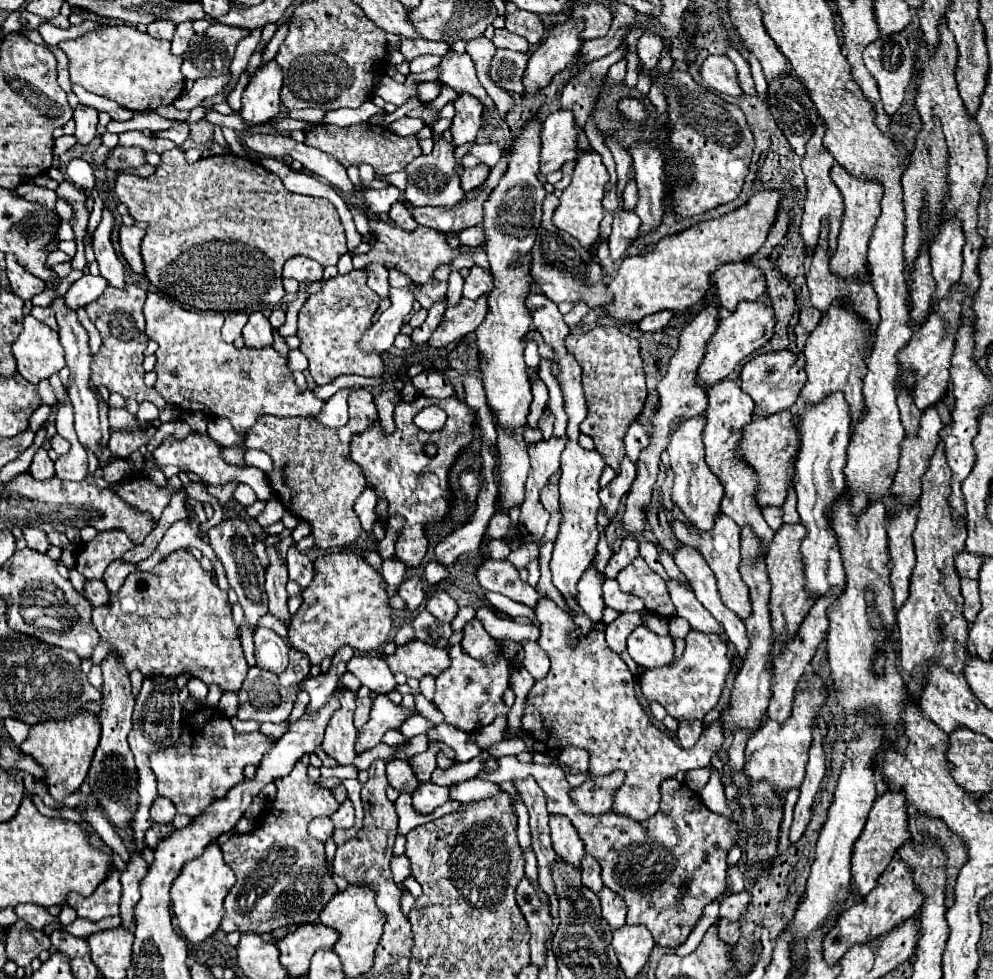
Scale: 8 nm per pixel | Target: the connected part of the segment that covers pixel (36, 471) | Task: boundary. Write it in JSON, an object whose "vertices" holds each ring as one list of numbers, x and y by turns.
{"vertices":[[37,448,35,456,33,456,33,462,31,462,31,466,29,466,29,472,31,472,31,476,35,476,37,480,47,480,47,478,53,478,53,476,55,476,53,460,49,460,45,448]]}

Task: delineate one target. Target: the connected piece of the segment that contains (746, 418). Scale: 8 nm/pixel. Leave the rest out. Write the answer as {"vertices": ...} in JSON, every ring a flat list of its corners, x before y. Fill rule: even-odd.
{"vertices":[[729,378,707,388,707,398,709,398,709,404,705,410,707,424,703,430,703,442,705,442,705,452,707,452,705,460,725,486,725,498,721,500,721,512,729,516,739,528,749,526,761,540,761,552,767,554,775,532,769,528,769,524,761,516,759,506,755,504,755,476,751,476,751,472,747,472,747,468,743,468,743,464,735,460,735,444,739,444,741,428,753,418,753,400,741,390,741,386,737,386,735,380,729,380]]}

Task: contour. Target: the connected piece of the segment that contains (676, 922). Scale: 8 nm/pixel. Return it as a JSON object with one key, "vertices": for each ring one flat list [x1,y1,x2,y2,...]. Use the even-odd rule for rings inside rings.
{"vertices":[[515,756,497,758,497,770,479,770,477,778,491,782,523,780,533,776,547,796,547,808,551,814,565,814,575,826,585,850,601,862,603,884,617,892,627,902,627,924,643,924,653,934,655,944,679,946,689,936,695,922,701,918,703,908,725,890,725,858,727,852,739,842,737,822,711,812,701,798,675,778,667,778,661,784,661,808,647,820,647,828,641,822,627,820,607,812,603,816,587,816,571,804,567,792,571,786,565,780,565,772,559,766,541,766,535,762,519,762],[683,880,691,880,683,904,677,904,675,896,683,886]]}

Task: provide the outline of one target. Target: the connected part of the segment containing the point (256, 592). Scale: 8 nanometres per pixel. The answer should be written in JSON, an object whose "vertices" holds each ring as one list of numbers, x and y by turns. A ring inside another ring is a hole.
{"vertices":[[233,510,225,512,225,518,213,526,209,530,209,540,211,540,211,546,215,550,215,554,221,558,223,566,225,566,225,572,227,572,227,580,229,580,229,586,237,592,239,596,239,604,243,606,243,612,245,612,245,622,255,628,257,626,257,620,267,614,267,592,265,592,265,570,253,550,253,534,251,534,251,528,249,528,249,522,245,518,241,518,239,514,231,514]]}

